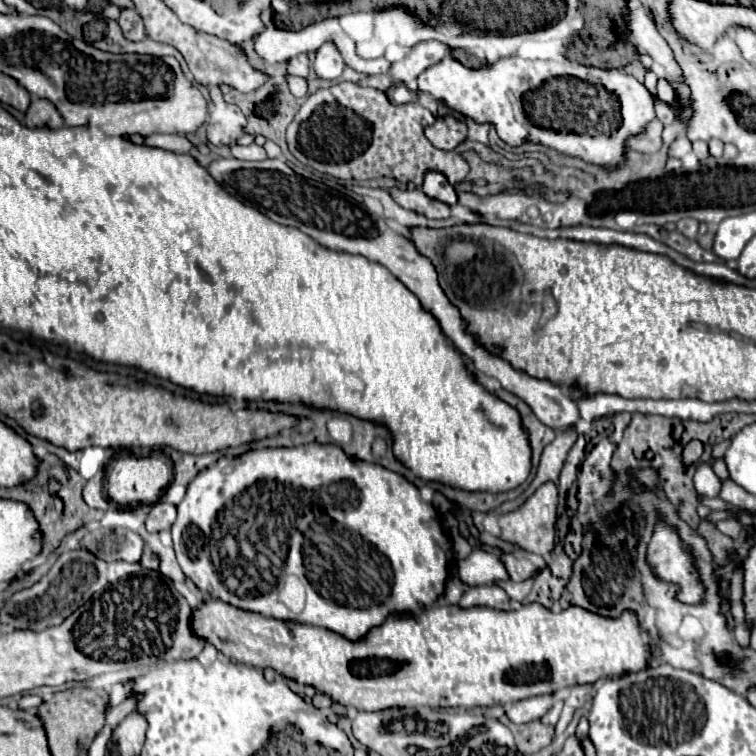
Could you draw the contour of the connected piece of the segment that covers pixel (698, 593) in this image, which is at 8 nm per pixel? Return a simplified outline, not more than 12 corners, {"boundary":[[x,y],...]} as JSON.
{"boundary":[[659,522],[649,544],[649,562],[659,578],[677,582],[677,598],[703,600],[691,556],[673,528]]}

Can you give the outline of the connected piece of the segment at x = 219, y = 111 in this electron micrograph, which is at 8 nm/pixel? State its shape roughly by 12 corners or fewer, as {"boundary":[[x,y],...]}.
{"boundary":[[209,86],[211,116],[207,140],[235,144],[245,132],[245,116]]}

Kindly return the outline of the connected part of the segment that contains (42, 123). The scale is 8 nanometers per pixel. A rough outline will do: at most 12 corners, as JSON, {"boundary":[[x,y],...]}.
{"boundary":[[35,98],[25,114],[29,128],[61,128],[49,100]]}

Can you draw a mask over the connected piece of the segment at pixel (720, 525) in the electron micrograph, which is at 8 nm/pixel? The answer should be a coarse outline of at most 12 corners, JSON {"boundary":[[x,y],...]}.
{"boundary":[[719,520],[715,528],[737,538],[737,520]]}

